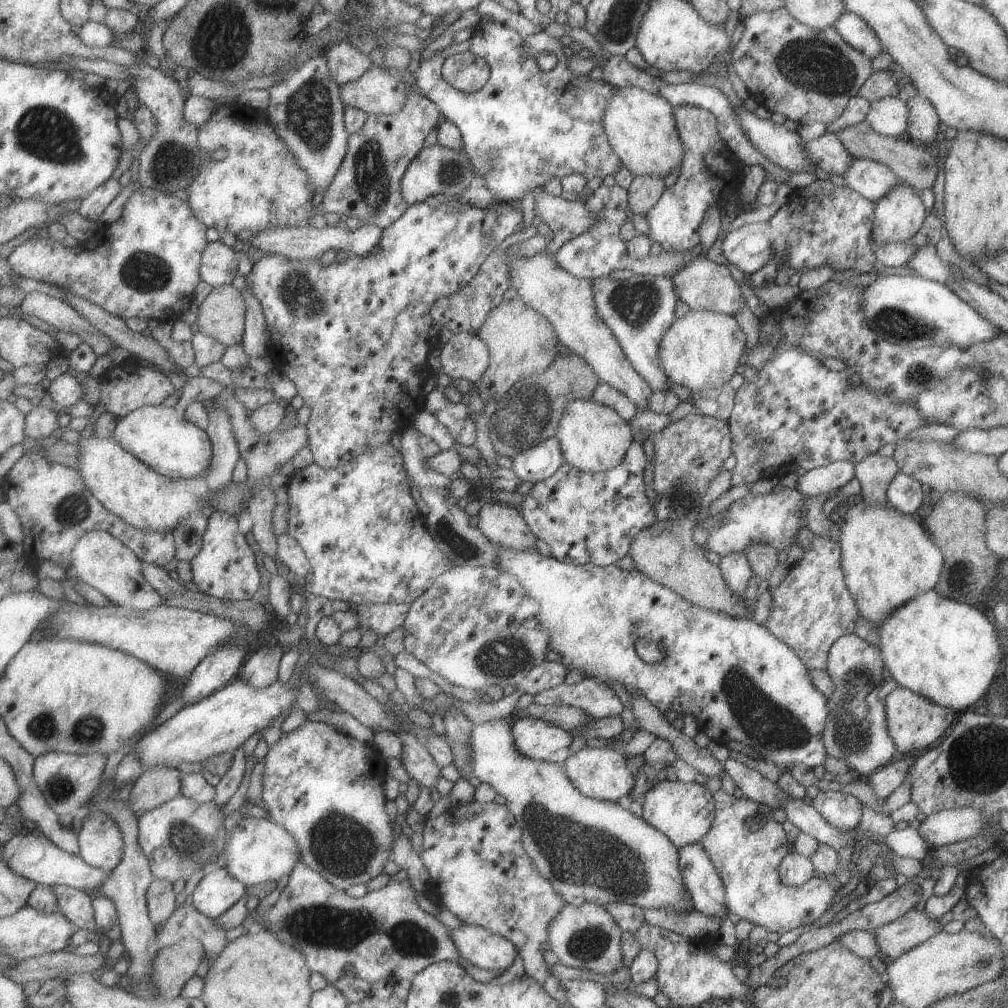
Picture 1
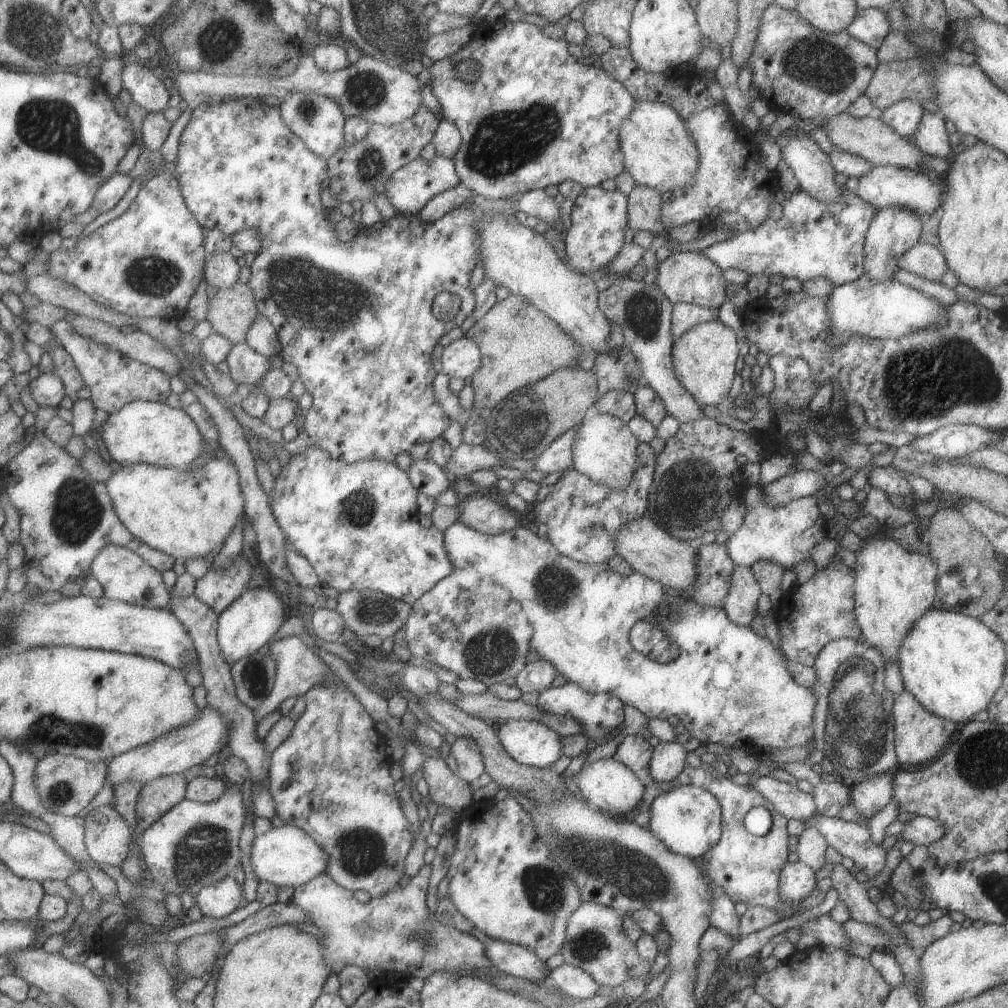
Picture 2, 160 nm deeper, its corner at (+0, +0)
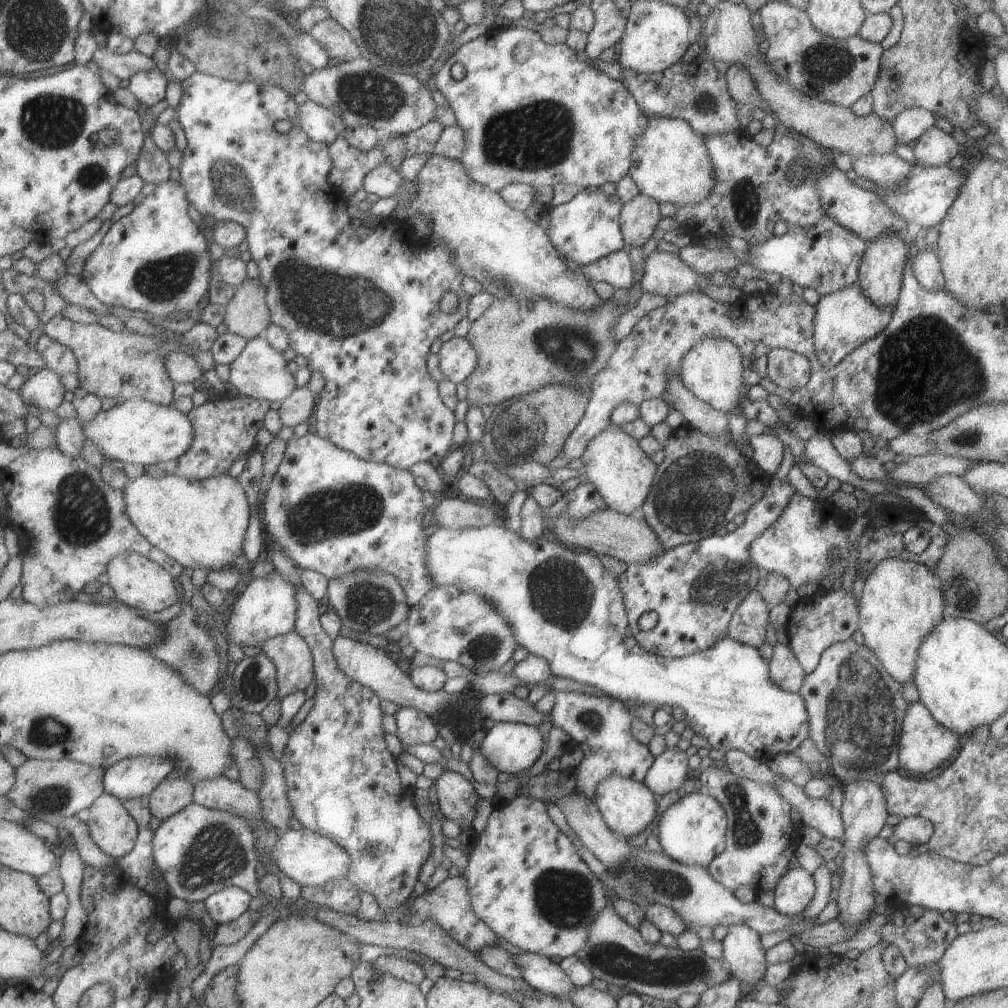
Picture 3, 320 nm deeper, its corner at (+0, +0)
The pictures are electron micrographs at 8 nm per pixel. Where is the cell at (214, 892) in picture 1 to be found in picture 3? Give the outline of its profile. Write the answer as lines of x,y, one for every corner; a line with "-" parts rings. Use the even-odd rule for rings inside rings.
232,886
213,893
205,901
208,914
219,925
230,923
243,916
251,908
253,895
244,888

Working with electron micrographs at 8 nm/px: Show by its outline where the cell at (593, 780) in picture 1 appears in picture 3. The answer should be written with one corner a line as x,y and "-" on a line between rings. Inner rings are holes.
611,775
600,780
596,786
593,802
599,809
603,822
620,838
631,838
643,832
651,820
655,818
657,802
654,794
644,785
629,777
623,778
617,775

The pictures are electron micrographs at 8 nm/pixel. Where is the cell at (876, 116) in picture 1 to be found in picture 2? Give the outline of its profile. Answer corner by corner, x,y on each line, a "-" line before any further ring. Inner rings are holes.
905,99
894,102
874,114
899,136
910,139
917,130
924,111
918,102

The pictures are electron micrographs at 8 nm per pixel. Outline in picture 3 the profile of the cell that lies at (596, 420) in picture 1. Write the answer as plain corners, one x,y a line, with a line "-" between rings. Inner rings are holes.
609,423
606,429
597,433
595,438
588,442
585,448
585,454
581,458
583,460
582,472
586,474
587,479
595,487
600,497
606,502
607,506
618,513
624,515
639,515
640,506
644,504
644,500
649,494
656,464
641,450
639,442
633,437
625,434
619,427

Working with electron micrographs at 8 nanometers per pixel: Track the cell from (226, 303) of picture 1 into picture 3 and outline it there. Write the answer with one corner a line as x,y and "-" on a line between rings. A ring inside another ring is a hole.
261,277
248,278
225,308
227,332
254,339
273,324
269,290

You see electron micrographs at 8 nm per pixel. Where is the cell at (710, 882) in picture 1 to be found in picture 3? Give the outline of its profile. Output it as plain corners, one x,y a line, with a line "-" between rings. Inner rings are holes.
732,924
722,940
722,958
729,966
732,976
741,982
743,989
752,988
764,978
766,973
765,950
761,947
759,935
745,925

